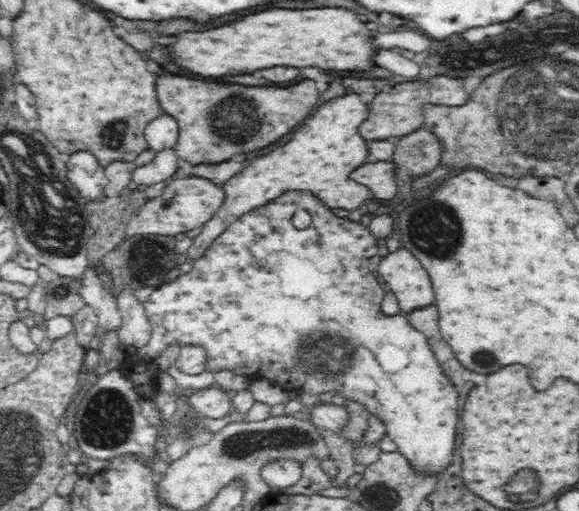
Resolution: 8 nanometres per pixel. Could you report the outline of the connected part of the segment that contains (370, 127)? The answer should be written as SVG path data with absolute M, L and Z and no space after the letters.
M436 75L436 77L428 77L424 81L400 83L390 93L382 93L374 101L372 115L370 115L368 123L362 125L362 135L369 141L396 140L401 137L406 137L406 135L418 131L424 125L425 119L422 105L436 103L436 105L448 107L462 107L470 101L472 95L473 92L466 89L466 81L462 77L454 77L452 79L451 77L444 77L444 75Z

